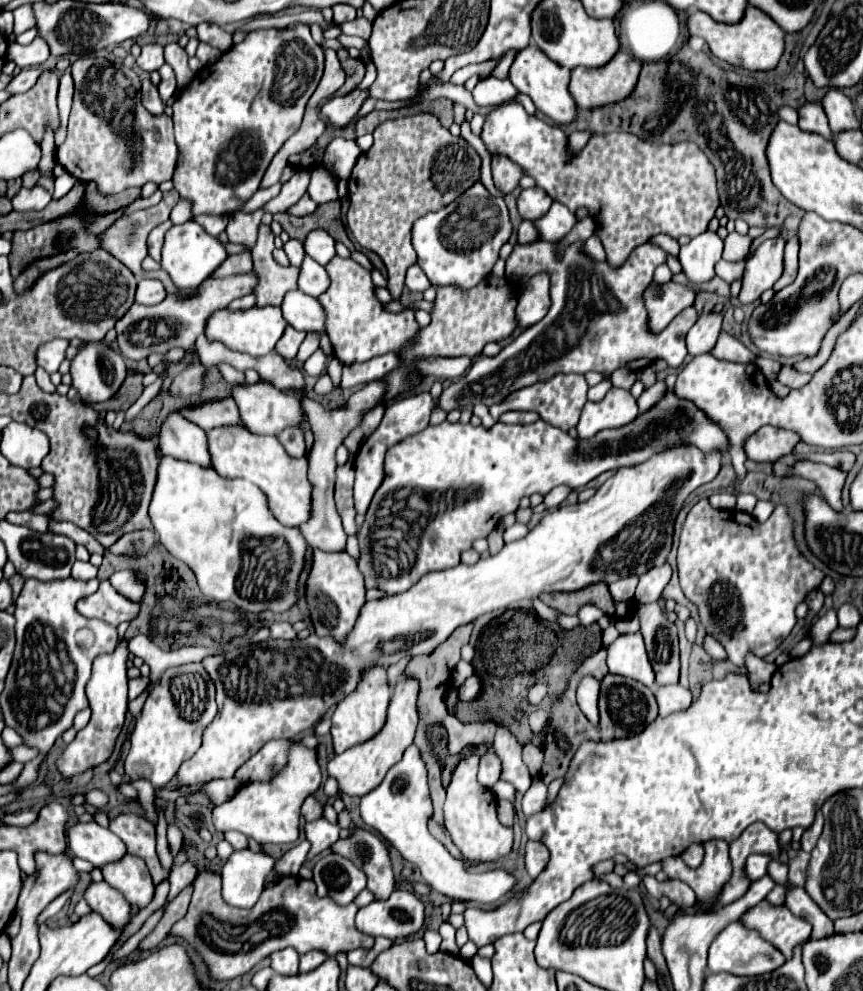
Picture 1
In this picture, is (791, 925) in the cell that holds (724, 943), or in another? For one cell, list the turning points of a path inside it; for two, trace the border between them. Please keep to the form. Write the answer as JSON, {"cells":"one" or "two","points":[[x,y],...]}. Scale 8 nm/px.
{"cells":"two","points":[[742,919],[744,925],[758,930],[765,940],[770,940],[776,947],[779,947],[787,960]]}

